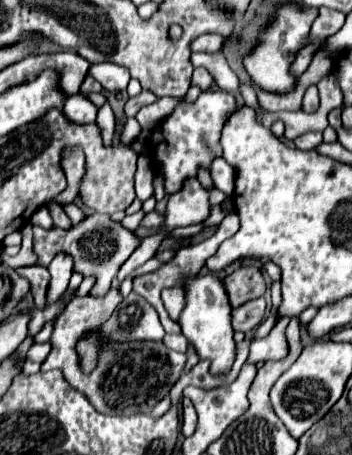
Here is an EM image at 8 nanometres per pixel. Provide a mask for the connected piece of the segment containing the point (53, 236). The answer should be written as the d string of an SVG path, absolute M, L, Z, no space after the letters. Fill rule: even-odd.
M100 213L84 217L78 225L72 225L70 229L53 227L45 230L34 225L34 253L38 257L38 263L46 267L54 255L59 252L68 253L74 259L76 273L80 273L82 277L96 277L96 283L90 289L90 295L94 297L102 297L104 293L108 293L110 283L116 277L118 269L132 255L136 245L140 245L140 241L142 239L134 231L126 229L122 223L112 221L108 215L100 215Z

